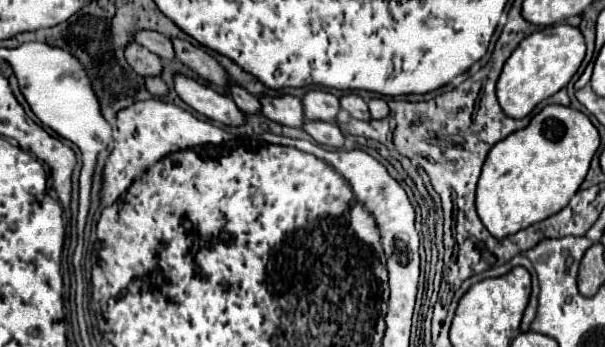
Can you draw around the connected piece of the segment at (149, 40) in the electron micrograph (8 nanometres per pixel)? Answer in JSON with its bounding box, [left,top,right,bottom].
[136,31,176,61]

